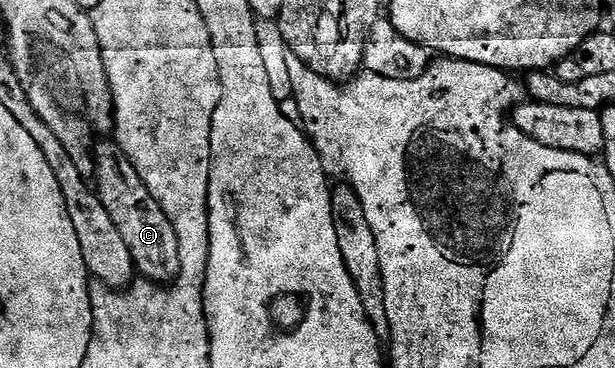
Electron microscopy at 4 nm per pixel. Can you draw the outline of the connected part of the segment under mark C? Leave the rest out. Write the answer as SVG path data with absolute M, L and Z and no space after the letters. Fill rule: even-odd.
M112 139L97 140L94 146L96 171L94 188L102 199L102 207L106 207L111 221L122 234L126 248L130 250L130 259L134 259L136 272L143 280L153 283L172 283L180 274L180 252L178 251L178 235L174 231L174 223L158 207L158 199L150 195L148 184L139 168L130 163L130 159L121 151Z

